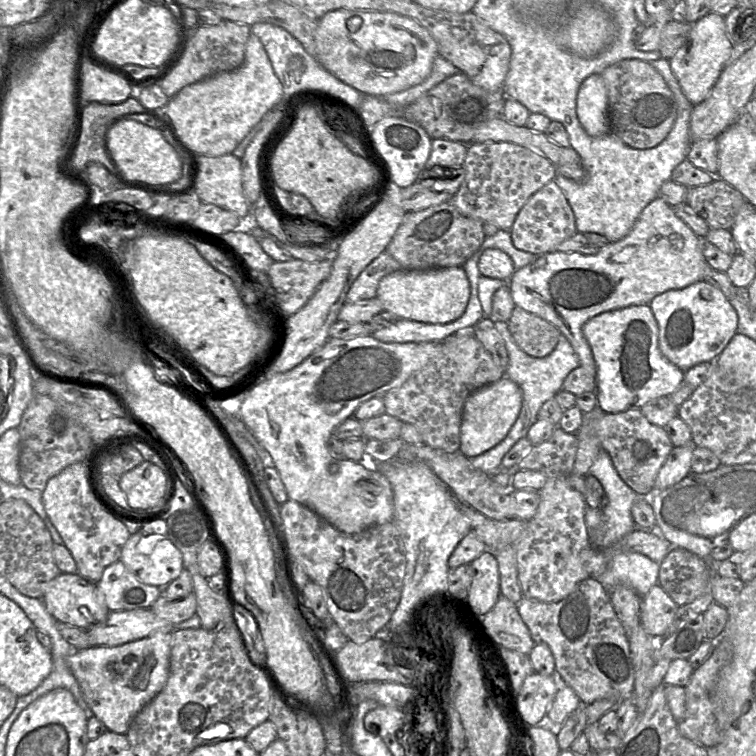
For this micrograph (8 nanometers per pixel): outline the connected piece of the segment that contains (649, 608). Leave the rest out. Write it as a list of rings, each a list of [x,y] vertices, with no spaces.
[[[654,585],[641,597],[640,623],[655,639],[664,639],[665,632],[673,623],[679,606],[659,585]]]

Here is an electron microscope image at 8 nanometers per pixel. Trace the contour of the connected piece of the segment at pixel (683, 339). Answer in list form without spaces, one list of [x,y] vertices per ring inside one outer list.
[[[704,280],[663,292],[654,297],[649,306],[658,324],[662,354],[682,370],[702,362],[713,362],[737,332],[736,310],[720,289]]]

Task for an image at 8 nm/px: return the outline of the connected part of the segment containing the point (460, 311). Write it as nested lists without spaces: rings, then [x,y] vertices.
[[[462,266],[427,270],[400,269],[380,280],[376,297],[383,303],[384,310],[400,318],[447,324],[464,314],[470,299],[470,283]]]

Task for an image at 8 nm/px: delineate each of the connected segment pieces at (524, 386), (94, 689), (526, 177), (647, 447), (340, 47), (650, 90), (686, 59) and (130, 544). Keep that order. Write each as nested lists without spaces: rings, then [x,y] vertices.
[[[497,321],[495,322],[495,328],[503,339],[508,353],[508,366],[505,376],[520,387],[522,392],[522,407],[515,423],[501,442],[486,452],[476,457],[469,458],[475,468],[489,476],[496,475],[500,469],[503,469],[501,464],[504,455],[519,439],[527,436],[530,427],[539,418],[538,412],[541,406],[562,389],[563,382],[568,374],[576,367],[580,366],[577,354],[569,340],[563,334],[560,335],[555,349],[549,355],[543,358],[535,358],[529,356],[516,344],[509,331],[507,322]]]
[[[157,631],[120,646],[93,646],[69,657],[68,666],[82,696],[109,731],[126,734],[134,717],[164,687],[169,676],[172,633]]]
[[[510,142],[470,143],[462,168],[464,180],[455,195],[454,206],[466,217],[509,231],[527,200],[548,182],[555,180],[557,168],[529,148]]]
[[[630,408],[623,412],[618,412],[618,413],[604,413],[601,417],[597,417],[596,419],[591,419],[586,421],[584,421],[584,413],[583,413],[583,424],[581,425],[580,429],[577,431],[576,435],[578,438],[578,449],[577,449],[576,458],[574,462],[573,473],[580,476],[586,476],[587,474],[589,474],[590,468],[592,467],[597,455],[599,454],[600,451],[604,450],[609,454],[613,462],[613,465],[616,471],[618,472],[619,476],[621,477],[621,479],[639,496],[643,496],[643,497],[648,497],[648,494],[653,489],[656,476],[660,468],[662,467],[663,463],[665,462],[667,456],[669,455],[672,448],[674,447],[665,429],[661,426],[657,426],[655,424],[650,423],[646,419],[646,417],[643,415],[640,408]]]
[[[336,9],[317,22],[315,58],[362,94],[385,97],[422,83],[431,73],[438,46],[416,20],[394,12]]]
[[[623,59],[600,74],[607,90],[610,134],[635,149],[649,149],[662,142],[677,118],[677,104],[661,74],[650,63]]]
[[[709,12],[692,24],[686,42],[669,59],[671,71],[692,105],[699,104],[707,98],[730,59],[732,48],[733,44],[727,36],[724,17],[720,14]]]
[[[130,535],[119,559],[141,582],[165,588],[183,570],[181,552],[166,535]]]

